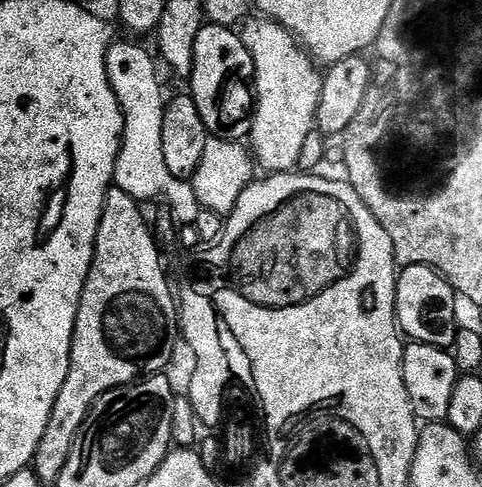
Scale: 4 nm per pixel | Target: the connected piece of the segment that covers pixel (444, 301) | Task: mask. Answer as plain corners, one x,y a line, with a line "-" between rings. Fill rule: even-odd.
406,265
397,274
397,324
410,342
449,349
459,328
457,301
458,294
448,279
430,265

